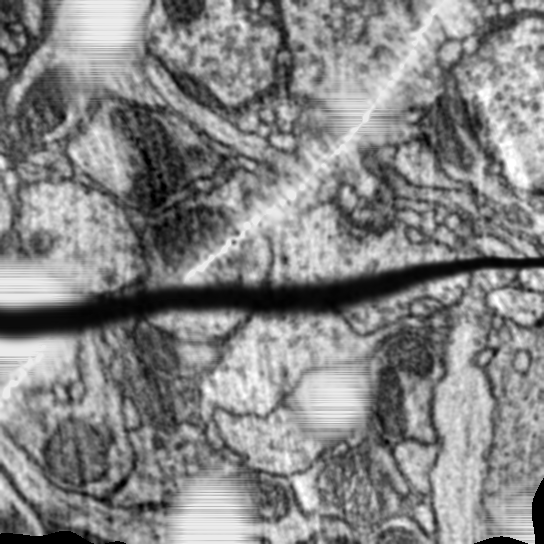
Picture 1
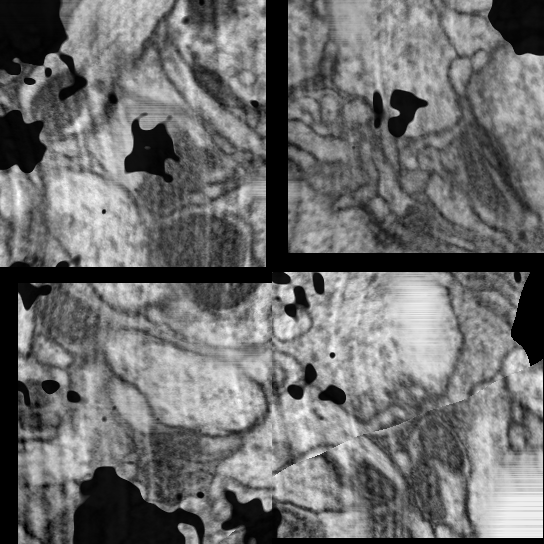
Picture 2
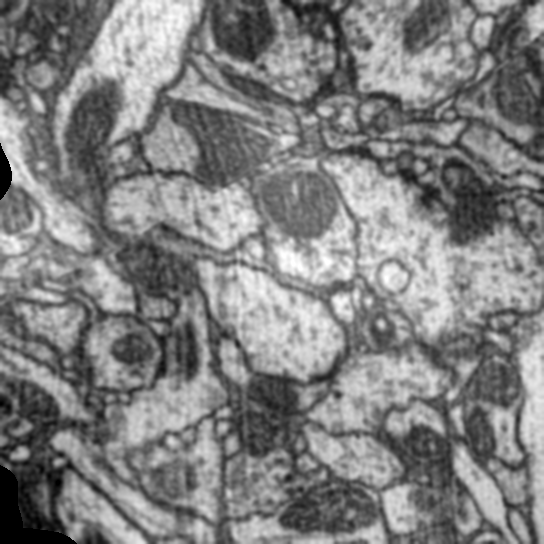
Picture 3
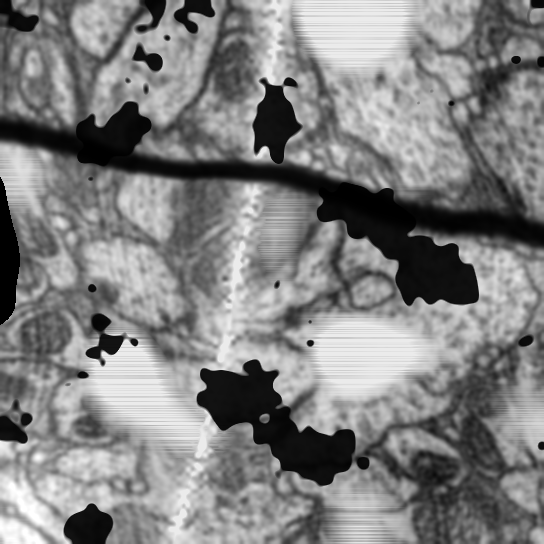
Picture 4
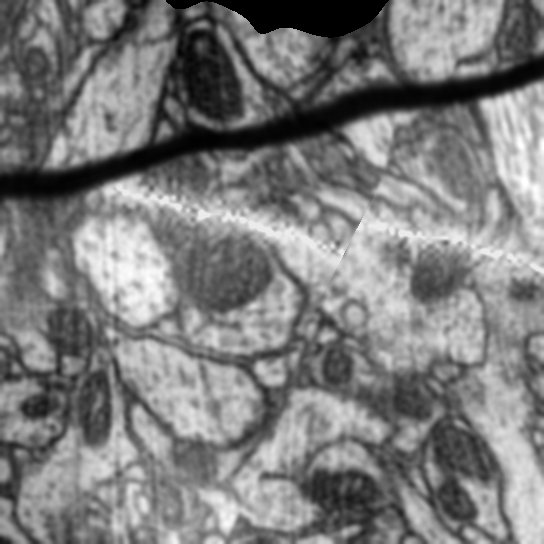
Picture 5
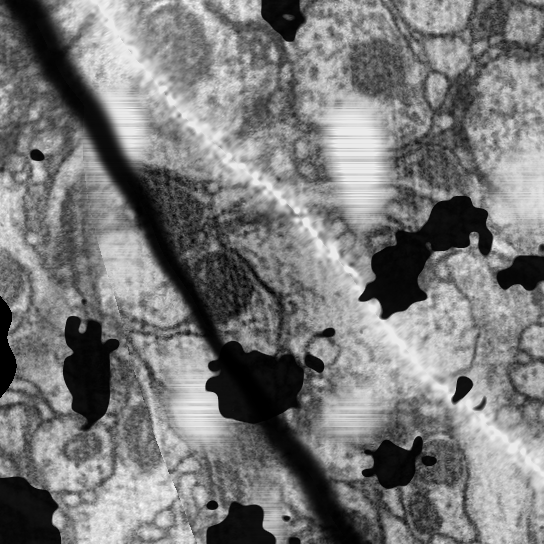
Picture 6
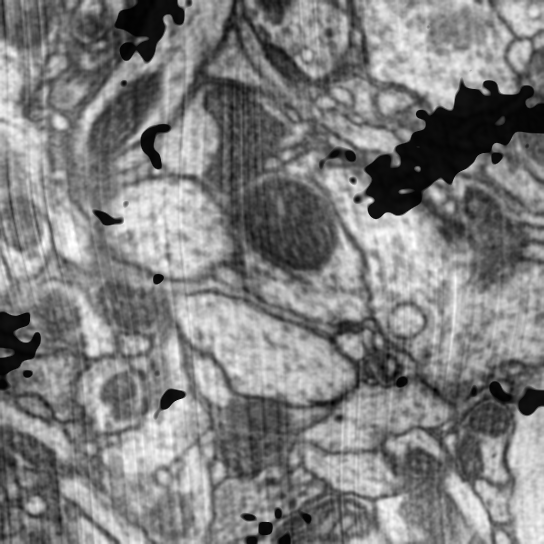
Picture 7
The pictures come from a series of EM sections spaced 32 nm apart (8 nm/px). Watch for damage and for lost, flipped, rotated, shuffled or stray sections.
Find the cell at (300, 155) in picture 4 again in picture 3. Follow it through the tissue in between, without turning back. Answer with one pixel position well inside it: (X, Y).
(309, 119)

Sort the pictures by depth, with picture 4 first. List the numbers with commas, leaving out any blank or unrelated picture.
4, 1, 2, 7, 3, 6, 5

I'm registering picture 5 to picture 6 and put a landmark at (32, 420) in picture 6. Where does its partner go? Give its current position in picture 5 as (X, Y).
(0, 371)

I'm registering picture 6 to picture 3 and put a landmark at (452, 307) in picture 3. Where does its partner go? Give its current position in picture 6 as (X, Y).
(386, 382)

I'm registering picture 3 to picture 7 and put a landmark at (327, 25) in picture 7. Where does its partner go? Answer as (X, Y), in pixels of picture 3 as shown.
(312, 56)

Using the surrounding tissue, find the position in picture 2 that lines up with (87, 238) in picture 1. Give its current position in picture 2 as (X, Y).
(102, 227)

